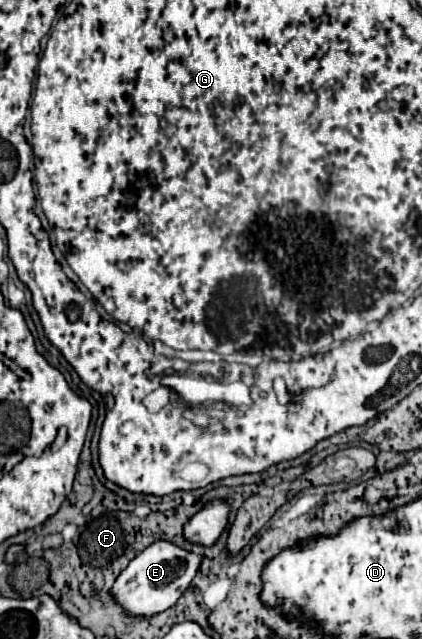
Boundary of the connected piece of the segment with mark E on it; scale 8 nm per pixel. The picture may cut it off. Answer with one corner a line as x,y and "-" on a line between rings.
156,541
150,547
146,547
140,555
136,555
128,563
128,567
116,577
110,595
122,607
124,615
148,619
156,613
170,609
182,597
182,593
188,589
190,581
194,579
200,563
202,563
200,555
176,547
170,541

